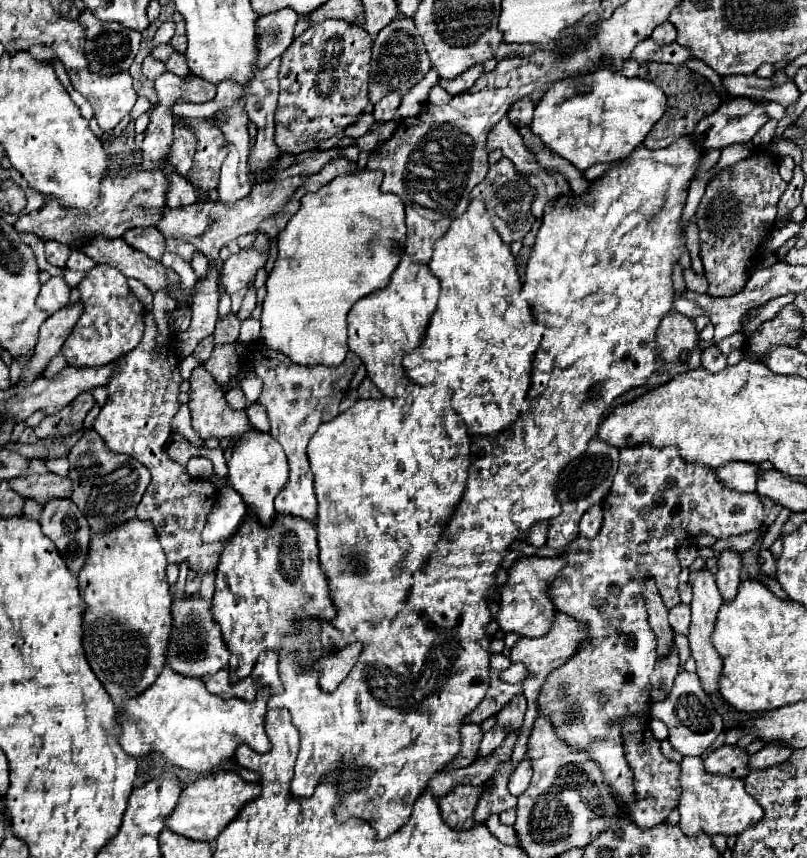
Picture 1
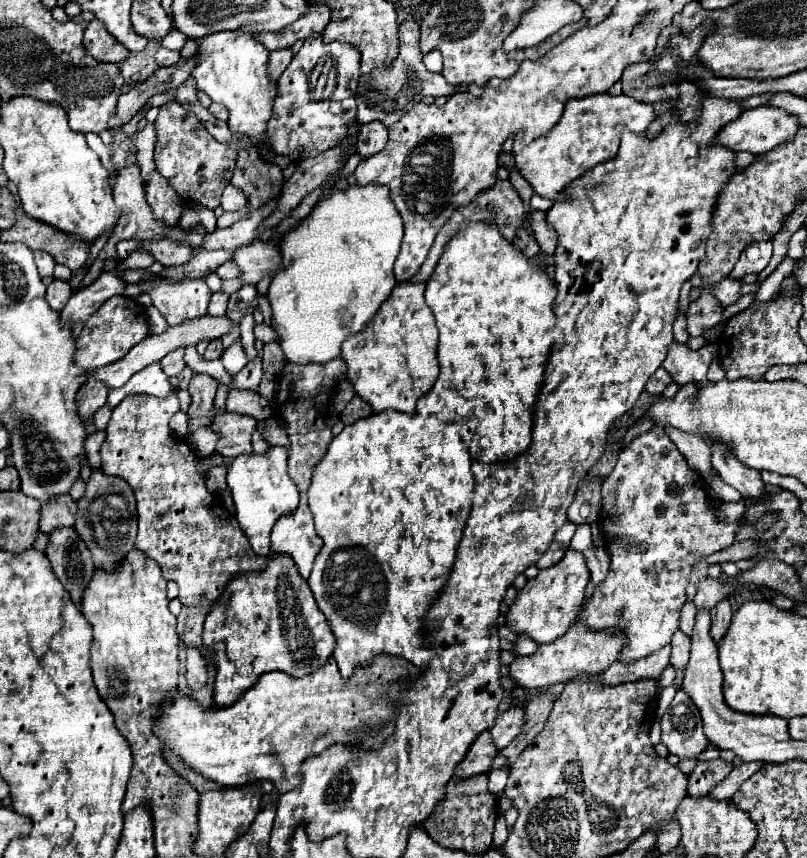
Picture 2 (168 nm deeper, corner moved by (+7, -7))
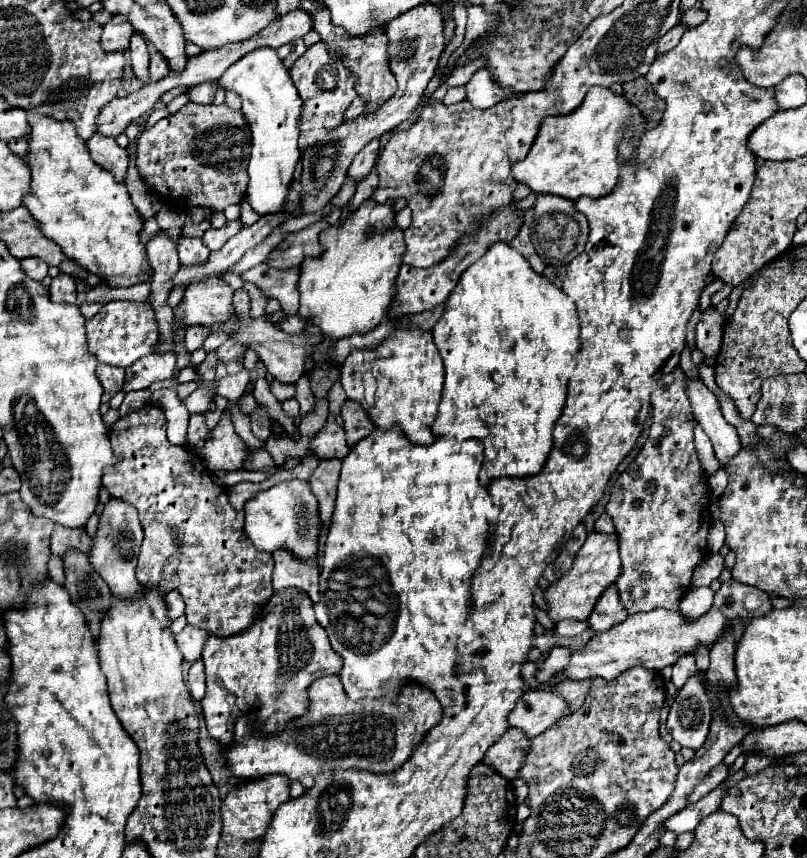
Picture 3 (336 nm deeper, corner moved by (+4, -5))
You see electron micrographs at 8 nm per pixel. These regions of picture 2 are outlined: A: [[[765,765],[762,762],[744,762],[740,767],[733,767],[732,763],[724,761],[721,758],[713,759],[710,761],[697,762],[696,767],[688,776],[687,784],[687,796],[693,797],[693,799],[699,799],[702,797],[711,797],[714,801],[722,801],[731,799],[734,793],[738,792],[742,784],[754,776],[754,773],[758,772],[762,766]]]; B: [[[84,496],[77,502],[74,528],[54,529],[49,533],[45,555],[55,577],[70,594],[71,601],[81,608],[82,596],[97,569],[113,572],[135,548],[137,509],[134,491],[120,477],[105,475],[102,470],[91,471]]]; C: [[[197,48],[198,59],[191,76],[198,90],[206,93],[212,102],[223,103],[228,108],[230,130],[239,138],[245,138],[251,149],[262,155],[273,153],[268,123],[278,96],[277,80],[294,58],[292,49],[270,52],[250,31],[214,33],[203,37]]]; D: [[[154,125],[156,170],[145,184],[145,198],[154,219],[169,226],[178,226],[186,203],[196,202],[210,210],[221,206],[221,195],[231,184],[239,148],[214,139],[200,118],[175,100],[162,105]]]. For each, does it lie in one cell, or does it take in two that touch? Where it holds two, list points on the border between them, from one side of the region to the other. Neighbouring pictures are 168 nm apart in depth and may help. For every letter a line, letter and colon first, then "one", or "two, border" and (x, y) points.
A: two, border (733, 767), (720, 780), (707, 795)
B: two, border (72, 528), (89, 550), (92, 562), (97, 568)
C: two, border (271, 52), (268, 56), (268, 73), (272, 79), (276, 80)
D: two, border (156, 170), (171, 186), (185, 203)

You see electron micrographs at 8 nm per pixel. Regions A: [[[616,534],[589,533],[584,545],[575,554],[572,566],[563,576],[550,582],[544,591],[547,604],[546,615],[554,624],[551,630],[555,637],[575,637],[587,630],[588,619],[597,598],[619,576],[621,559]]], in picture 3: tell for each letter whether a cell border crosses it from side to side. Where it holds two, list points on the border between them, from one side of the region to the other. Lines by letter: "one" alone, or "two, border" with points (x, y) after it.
A: two, border (585, 621), (564, 619), (554, 624)

